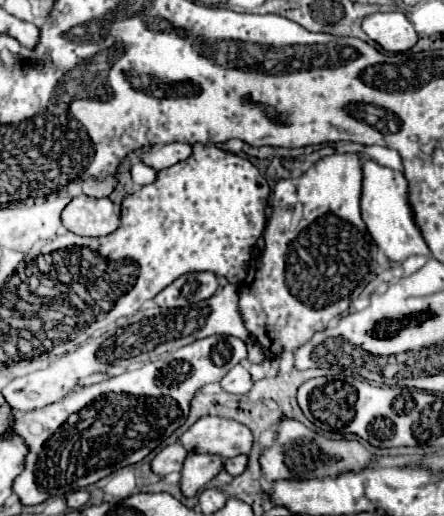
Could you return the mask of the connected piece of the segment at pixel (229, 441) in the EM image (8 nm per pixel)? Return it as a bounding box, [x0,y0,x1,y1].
[179,417,253,459]

